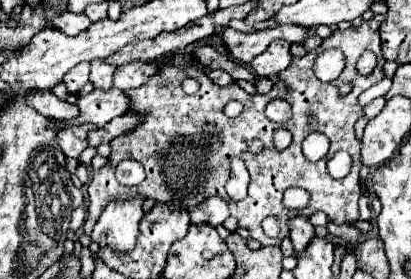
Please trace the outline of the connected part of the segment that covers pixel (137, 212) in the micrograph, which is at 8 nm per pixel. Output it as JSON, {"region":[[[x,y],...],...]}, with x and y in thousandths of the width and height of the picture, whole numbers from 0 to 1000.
{"region":[[[324,706],[314,720],[275,720],[246,763],[226,814],[221,857],[246,885],[270,885],[280,900],[319,900],[338,835],[338,799],[348,778],[348,706]]]}

